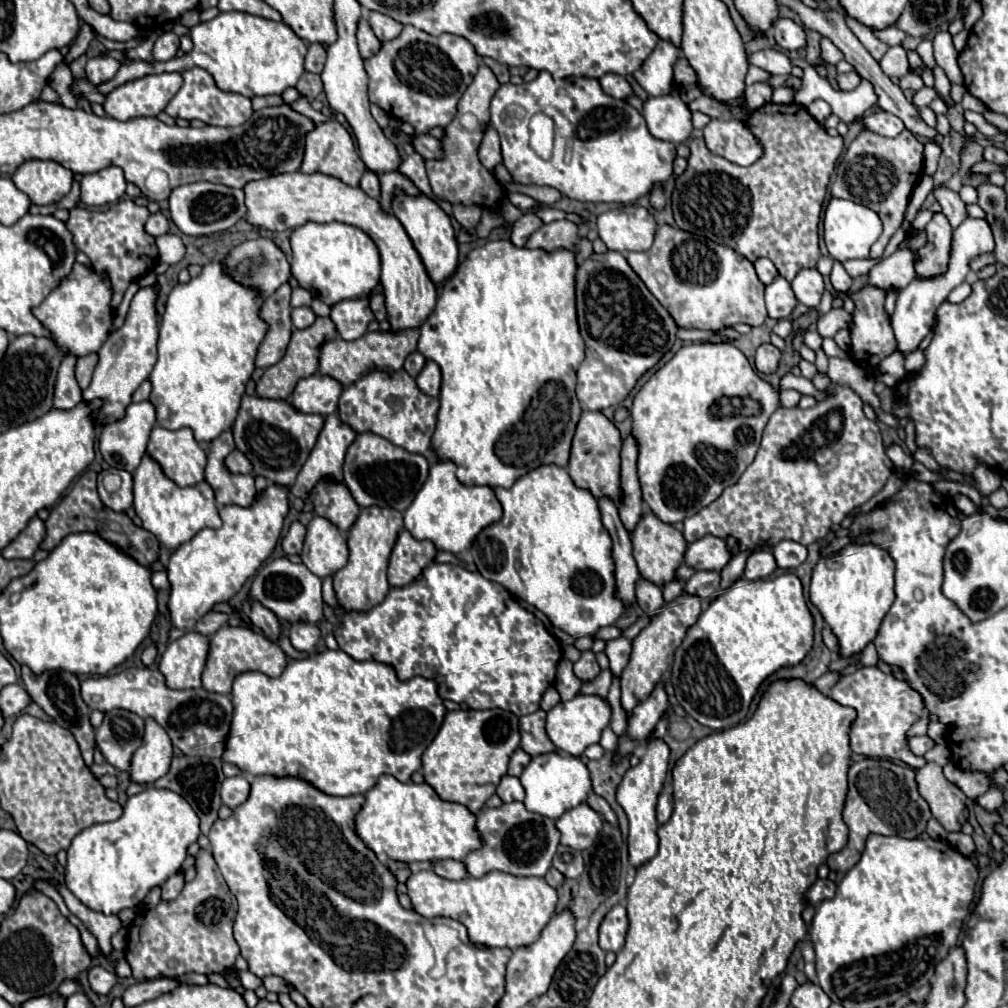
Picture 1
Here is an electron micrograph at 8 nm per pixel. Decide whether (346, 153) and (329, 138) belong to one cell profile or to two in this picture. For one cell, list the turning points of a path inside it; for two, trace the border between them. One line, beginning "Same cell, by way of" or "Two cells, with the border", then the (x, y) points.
Same cell, by way of (337, 142)

